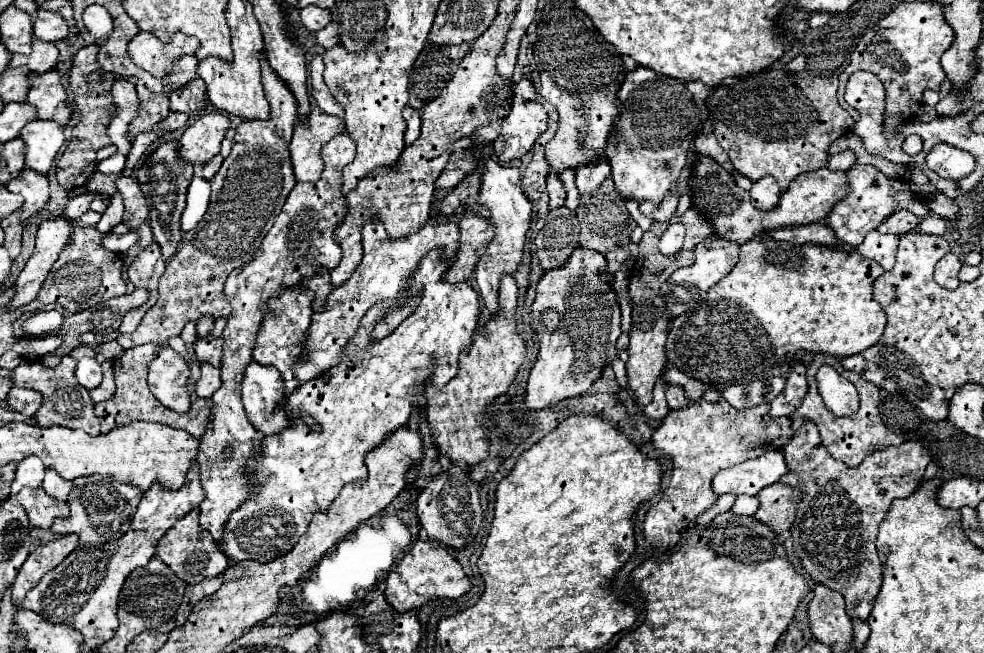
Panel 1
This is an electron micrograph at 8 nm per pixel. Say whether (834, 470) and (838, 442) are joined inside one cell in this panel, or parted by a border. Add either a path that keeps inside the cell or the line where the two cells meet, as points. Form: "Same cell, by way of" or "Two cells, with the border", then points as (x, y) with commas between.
Two cells, with the border (808, 420), (817, 424), (822, 446), (827, 449), (831, 457), (842, 461), (847, 467), (858, 467), (875, 451), (896, 447), (905, 443)

